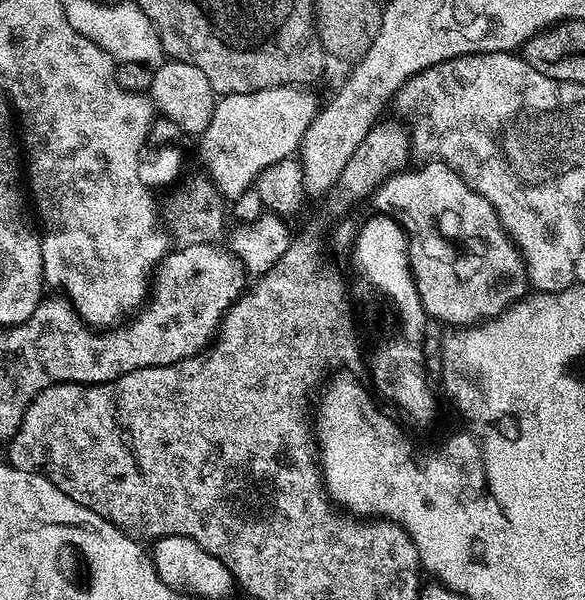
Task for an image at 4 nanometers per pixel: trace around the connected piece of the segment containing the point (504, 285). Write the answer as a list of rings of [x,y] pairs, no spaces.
[[[439,160],[423,162],[418,166],[420,168],[416,172],[404,170],[390,176],[375,189],[374,211],[391,216],[406,232],[417,294],[432,321],[451,324],[447,326],[474,326],[493,320],[528,295],[529,281],[523,255],[503,228],[497,210],[493,210],[489,201],[465,183],[459,172]]]

